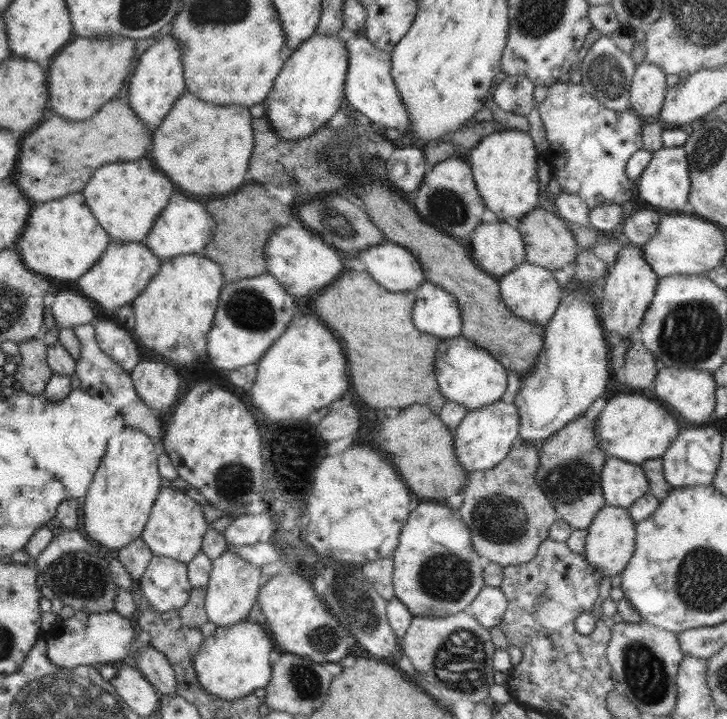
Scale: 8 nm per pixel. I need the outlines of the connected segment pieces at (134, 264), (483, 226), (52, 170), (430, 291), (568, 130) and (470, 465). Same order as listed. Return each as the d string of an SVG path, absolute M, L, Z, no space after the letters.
M110 241L102 256L82 276L76 290L96 304L98 310L118 310L131 303L160 270L163 260L158 258L151 248L142 242Z
M506 221L480 223L470 235L472 258L488 274L500 278L525 261L520 231Z
M123 96L107 102L84 122L68 122L60 116L52 116L22 140L18 167L11 173L10 181L35 204L58 200L76 190L81 191L88 182L88 176L92 176L92 172L102 164L142 158L152 144L146 128Z
M429 281L422 283L414 293L412 322L418 330L441 340L461 335L463 320L454 296Z
M556 81L551 84L547 97L538 104L538 110L550 142L549 150L543 156L551 164L552 177L556 178L562 191L579 196L590 209L602 204L623 204L632 198L632 186L635 182L626 176L625 168L632 154L643 146L642 124L638 115L631 109L617 113L606 108L590 96L581 83L571 81Z
M498 400L496 403L486 405L480 409L473 409L469 411L460 425L453 432L453 447L457 461L463 466L465 474L470 474L474 471L488 470L494 468L504 457L508 454L508 451L512 448L512 443L518 438L517 430L519 429L520 417L518 417L518 409L514 404L506 404L502 400Z

